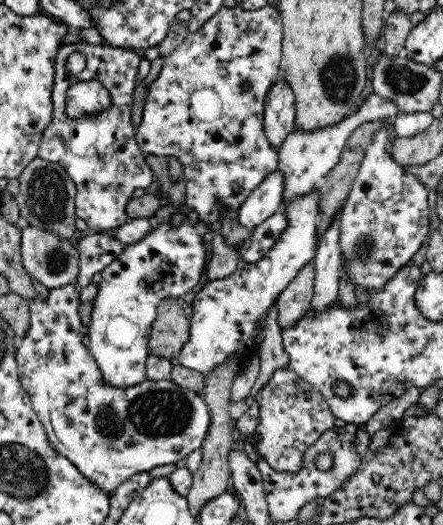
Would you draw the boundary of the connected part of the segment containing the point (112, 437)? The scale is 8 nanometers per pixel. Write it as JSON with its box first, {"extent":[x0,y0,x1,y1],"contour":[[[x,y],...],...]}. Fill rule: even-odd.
{"extent":[17,284,211,495],"contour":[[[68,284],[47,290],[46,297],[36,294],[29,300],[29,328],[18,342],[17,365],[20,384],[29,395],[33,409],[58,453],[69,459],[98,490],[111,495],[132,475],[176,463],[198,450],[211,419],[202,396],[179,387],[171,380],[146,379],[132,387],[115,387],[107,383],[102,371],[99,371],[96,358],[82,343],[80,288],[76,284]]]}

